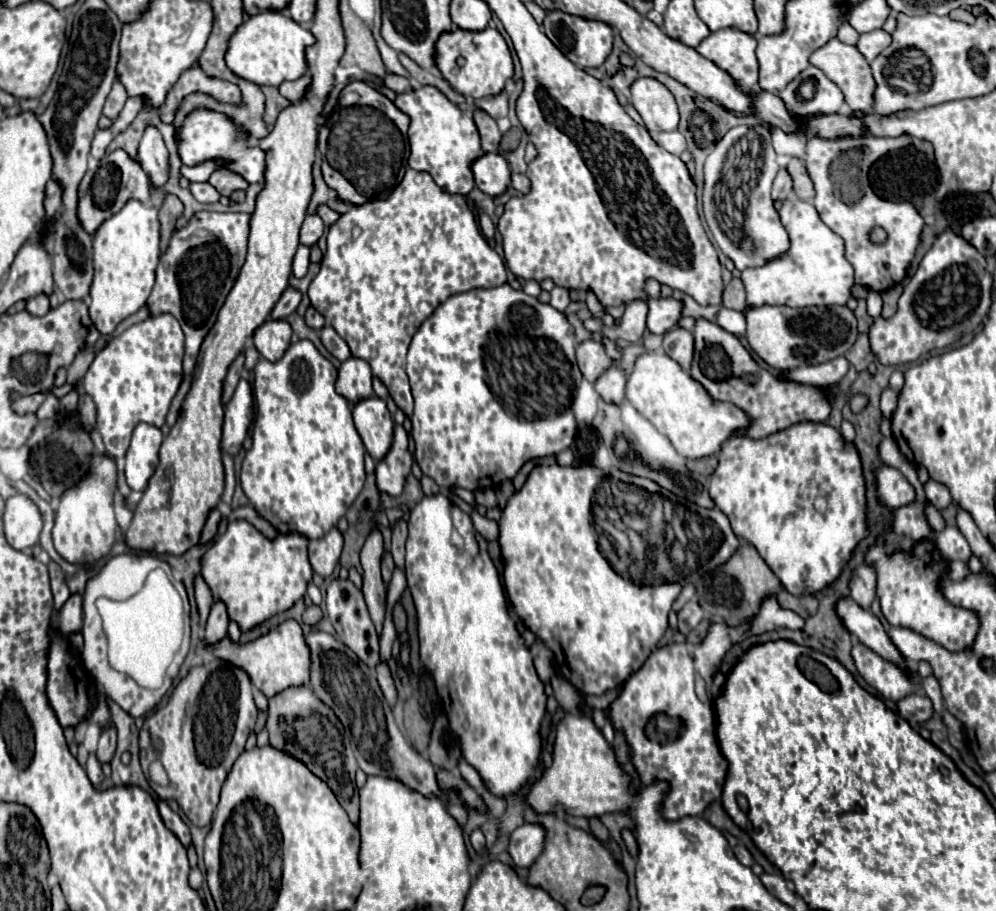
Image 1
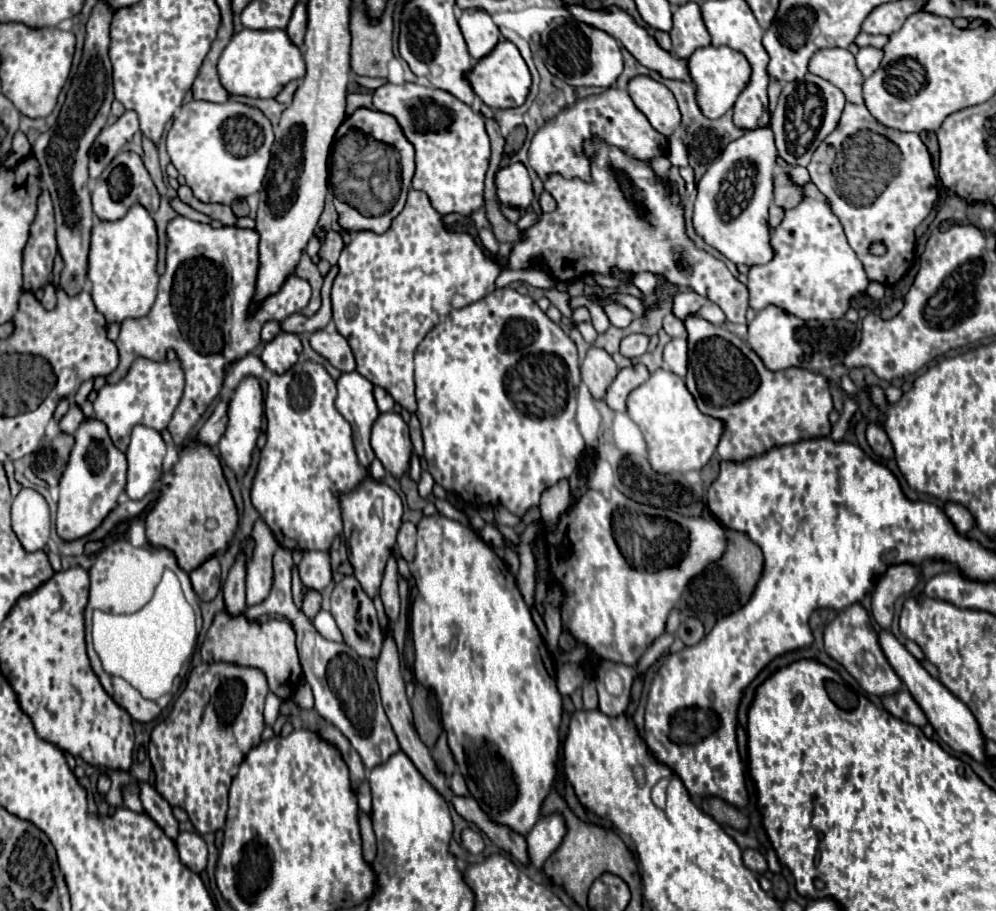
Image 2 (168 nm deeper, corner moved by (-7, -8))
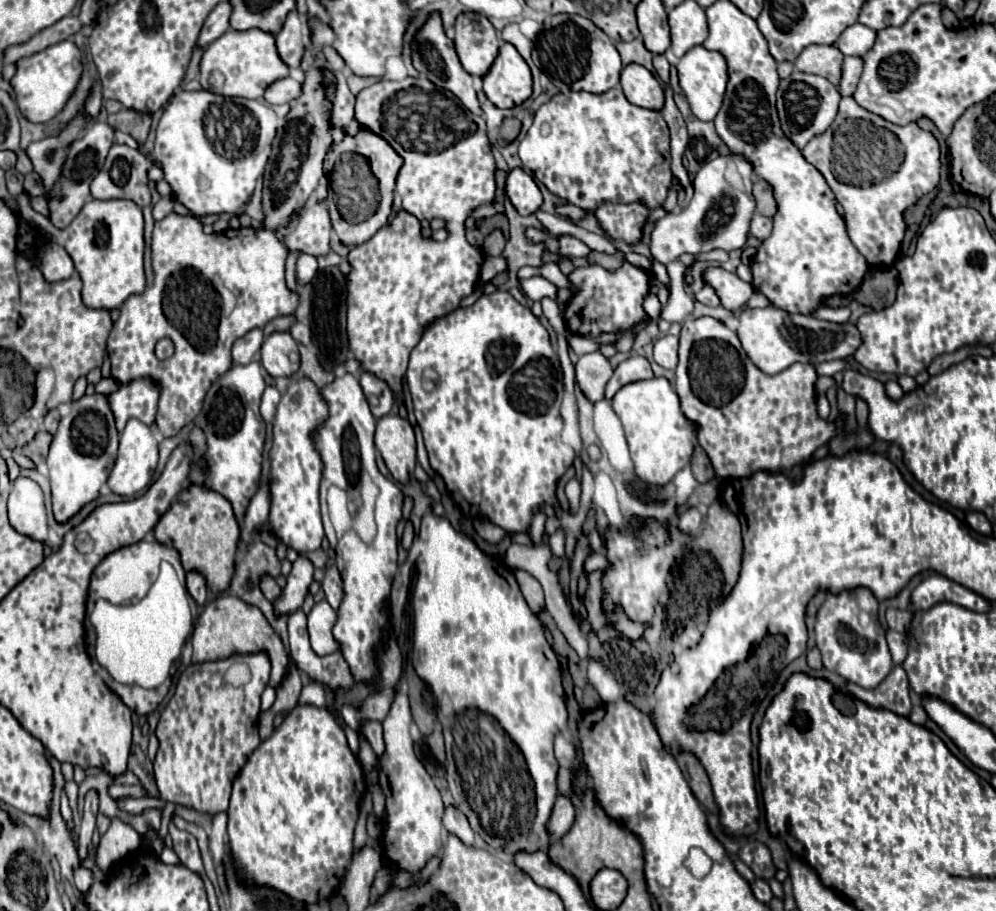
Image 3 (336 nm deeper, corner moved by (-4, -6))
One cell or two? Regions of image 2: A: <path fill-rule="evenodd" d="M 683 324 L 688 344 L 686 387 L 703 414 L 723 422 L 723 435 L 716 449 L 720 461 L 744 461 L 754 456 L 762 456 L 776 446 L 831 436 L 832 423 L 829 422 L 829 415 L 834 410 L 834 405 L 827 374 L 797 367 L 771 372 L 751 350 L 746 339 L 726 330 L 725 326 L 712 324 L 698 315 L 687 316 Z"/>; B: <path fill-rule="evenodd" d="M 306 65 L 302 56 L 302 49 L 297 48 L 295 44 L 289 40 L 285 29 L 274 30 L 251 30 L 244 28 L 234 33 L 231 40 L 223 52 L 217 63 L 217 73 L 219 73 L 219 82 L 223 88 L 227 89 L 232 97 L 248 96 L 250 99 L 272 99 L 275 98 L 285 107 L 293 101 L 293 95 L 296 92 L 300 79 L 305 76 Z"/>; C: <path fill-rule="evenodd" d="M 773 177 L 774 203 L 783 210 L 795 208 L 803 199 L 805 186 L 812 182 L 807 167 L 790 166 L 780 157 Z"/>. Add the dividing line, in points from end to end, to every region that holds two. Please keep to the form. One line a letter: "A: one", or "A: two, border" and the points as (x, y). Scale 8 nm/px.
A: one
B: two, border (298, 82), (292, 79), (275, 97)
C: two, border (778, 168), (781, 168), (794, 183), (803, 189)

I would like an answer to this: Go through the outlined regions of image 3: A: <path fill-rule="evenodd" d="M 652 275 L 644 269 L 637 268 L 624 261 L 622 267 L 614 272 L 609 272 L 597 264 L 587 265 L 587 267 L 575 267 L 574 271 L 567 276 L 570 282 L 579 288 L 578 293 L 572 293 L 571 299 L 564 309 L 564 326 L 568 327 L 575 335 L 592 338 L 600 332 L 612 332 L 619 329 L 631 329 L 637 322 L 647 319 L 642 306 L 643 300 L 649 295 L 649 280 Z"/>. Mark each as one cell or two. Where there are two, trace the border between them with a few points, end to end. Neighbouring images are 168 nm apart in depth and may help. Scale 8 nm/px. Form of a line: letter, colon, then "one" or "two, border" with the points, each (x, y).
A: one

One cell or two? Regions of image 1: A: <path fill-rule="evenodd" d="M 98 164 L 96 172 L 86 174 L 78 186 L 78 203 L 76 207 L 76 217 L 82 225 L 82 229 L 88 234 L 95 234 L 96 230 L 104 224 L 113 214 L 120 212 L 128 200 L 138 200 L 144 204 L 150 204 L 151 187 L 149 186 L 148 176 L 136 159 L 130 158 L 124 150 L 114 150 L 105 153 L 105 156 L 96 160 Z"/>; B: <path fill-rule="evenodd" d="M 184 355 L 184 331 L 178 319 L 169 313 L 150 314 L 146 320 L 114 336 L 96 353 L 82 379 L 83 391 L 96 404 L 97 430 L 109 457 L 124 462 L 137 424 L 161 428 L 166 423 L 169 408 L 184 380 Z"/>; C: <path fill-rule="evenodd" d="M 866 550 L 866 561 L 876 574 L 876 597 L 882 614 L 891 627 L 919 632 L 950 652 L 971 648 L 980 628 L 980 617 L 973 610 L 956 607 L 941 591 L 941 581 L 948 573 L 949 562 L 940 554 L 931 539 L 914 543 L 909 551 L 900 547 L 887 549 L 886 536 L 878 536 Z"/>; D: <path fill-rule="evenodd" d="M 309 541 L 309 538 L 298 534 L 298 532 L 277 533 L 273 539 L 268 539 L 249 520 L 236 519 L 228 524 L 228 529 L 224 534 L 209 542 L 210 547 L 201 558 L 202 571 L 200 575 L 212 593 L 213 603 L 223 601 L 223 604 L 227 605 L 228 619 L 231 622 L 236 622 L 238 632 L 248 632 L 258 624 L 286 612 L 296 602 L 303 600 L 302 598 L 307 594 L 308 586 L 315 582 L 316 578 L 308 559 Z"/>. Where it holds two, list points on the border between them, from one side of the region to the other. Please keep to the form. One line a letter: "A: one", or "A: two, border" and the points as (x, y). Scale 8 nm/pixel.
A: one
B: one
C: one
D: one

